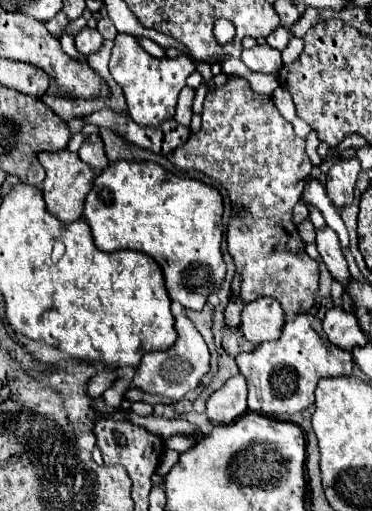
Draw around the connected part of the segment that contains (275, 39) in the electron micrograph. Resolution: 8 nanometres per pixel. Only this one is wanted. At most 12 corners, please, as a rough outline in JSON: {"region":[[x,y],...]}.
{"region":[[286,27],[274,29],[266,43],[284,49],[294,35]]}

